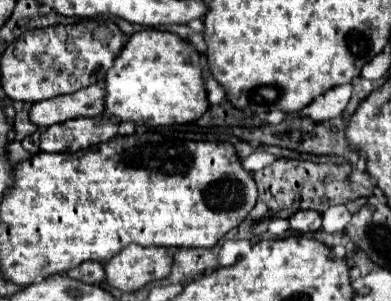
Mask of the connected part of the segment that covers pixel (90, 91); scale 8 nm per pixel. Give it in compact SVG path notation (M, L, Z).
M100 84L86 86L74 94L40 100L30 108L30 122L48 128L52 124L80 116L98 116L104 110L104 88Z

